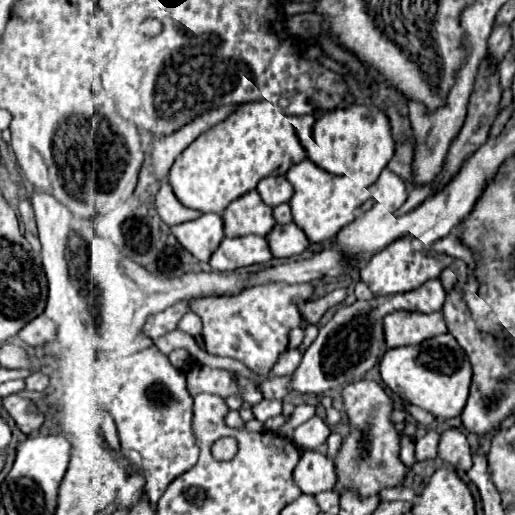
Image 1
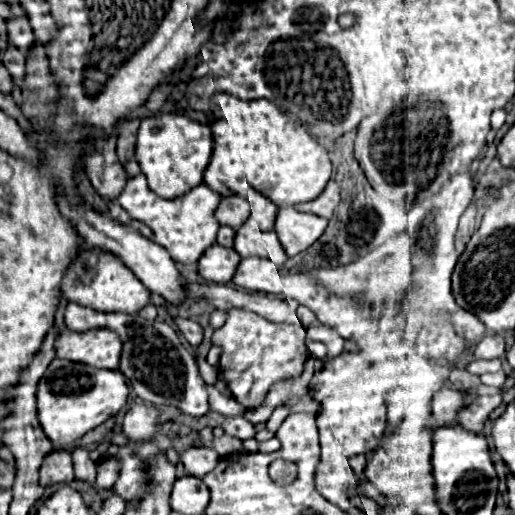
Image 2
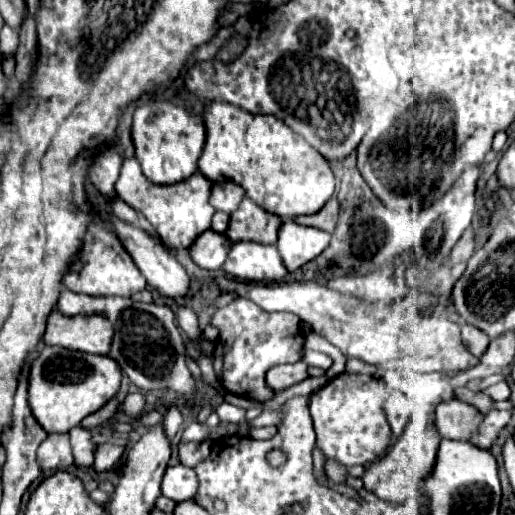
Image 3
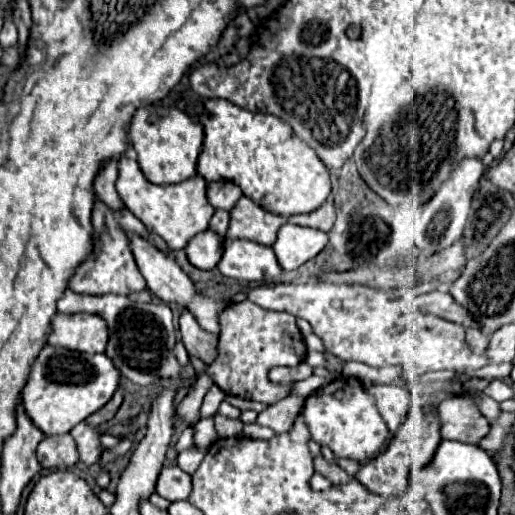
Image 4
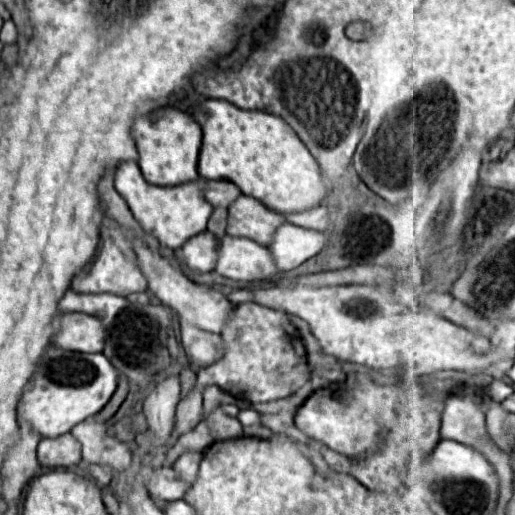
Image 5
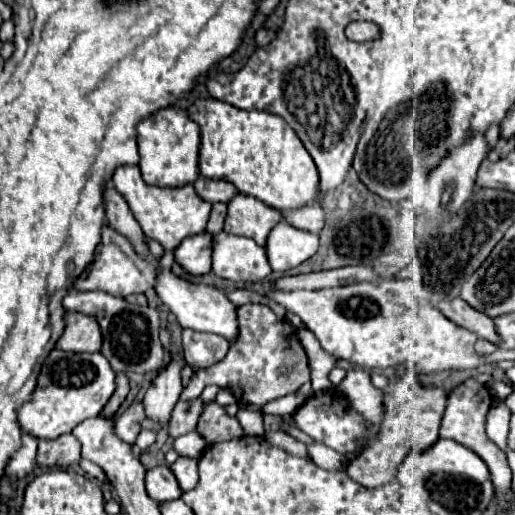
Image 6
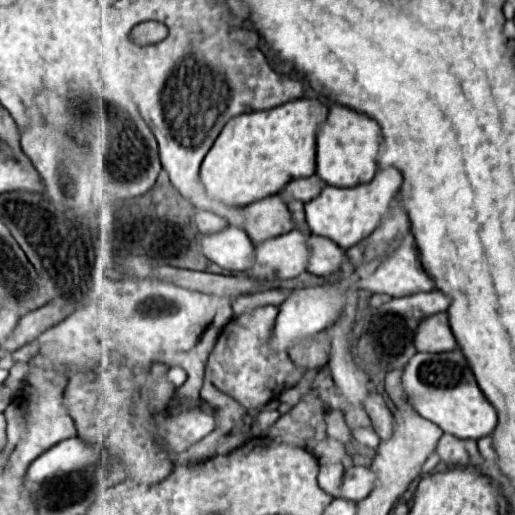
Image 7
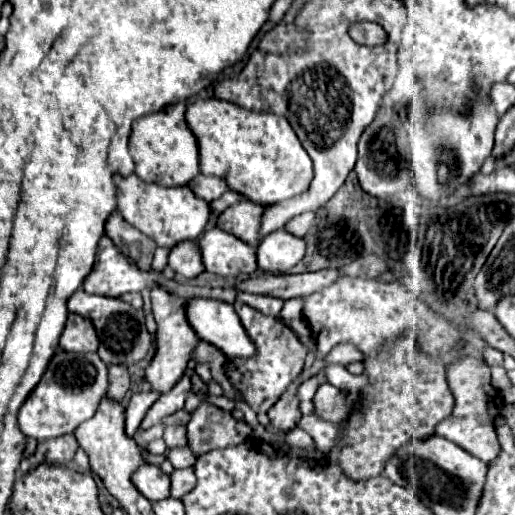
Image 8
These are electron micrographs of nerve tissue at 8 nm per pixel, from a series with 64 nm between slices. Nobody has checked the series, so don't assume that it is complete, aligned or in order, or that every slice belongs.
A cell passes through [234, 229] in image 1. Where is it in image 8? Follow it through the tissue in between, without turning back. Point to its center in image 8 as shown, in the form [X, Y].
[243, 221]

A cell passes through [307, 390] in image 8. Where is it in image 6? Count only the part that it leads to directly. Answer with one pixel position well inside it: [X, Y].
[285, 406]

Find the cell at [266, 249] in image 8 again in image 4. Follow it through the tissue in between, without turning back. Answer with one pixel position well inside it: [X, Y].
[296, 244]

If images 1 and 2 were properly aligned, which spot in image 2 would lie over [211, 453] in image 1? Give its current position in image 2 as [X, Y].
[298, 475]

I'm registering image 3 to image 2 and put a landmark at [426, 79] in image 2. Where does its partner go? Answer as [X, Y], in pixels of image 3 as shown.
[430, 93]

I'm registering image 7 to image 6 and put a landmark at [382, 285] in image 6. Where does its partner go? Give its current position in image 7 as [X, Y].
[132, 285]

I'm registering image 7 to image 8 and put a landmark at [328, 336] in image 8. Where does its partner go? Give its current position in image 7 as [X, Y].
[186, 336]

